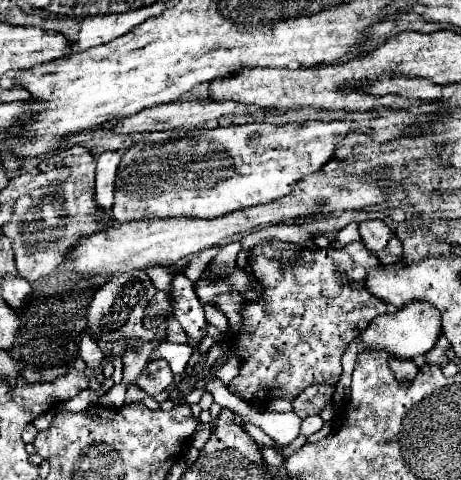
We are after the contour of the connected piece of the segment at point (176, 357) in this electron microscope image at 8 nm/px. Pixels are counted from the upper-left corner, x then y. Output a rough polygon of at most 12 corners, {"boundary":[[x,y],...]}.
{"boundary":[[160,341],[152,359],[166,359],[182,374],[194,353],[190,345]]}

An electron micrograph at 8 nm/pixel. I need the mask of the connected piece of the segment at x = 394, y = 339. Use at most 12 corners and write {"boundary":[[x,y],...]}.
{"boundary":[[412,301],[380,315],[348,345],[334,401],[344,403],[360,349],[426,355],[442,335],[440,311]]}

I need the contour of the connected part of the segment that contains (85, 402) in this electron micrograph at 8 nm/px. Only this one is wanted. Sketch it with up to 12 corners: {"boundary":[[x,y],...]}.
{"boundary":[[92,389],[78,393],[66,401],[64,411],[84,411],[98,403],[98,393]]}

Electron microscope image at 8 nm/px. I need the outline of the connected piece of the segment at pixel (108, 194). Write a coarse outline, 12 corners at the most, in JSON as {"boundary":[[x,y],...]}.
{"boundary":[[104,151],[96,165],[96,201],[108,213],[122,151]]}

